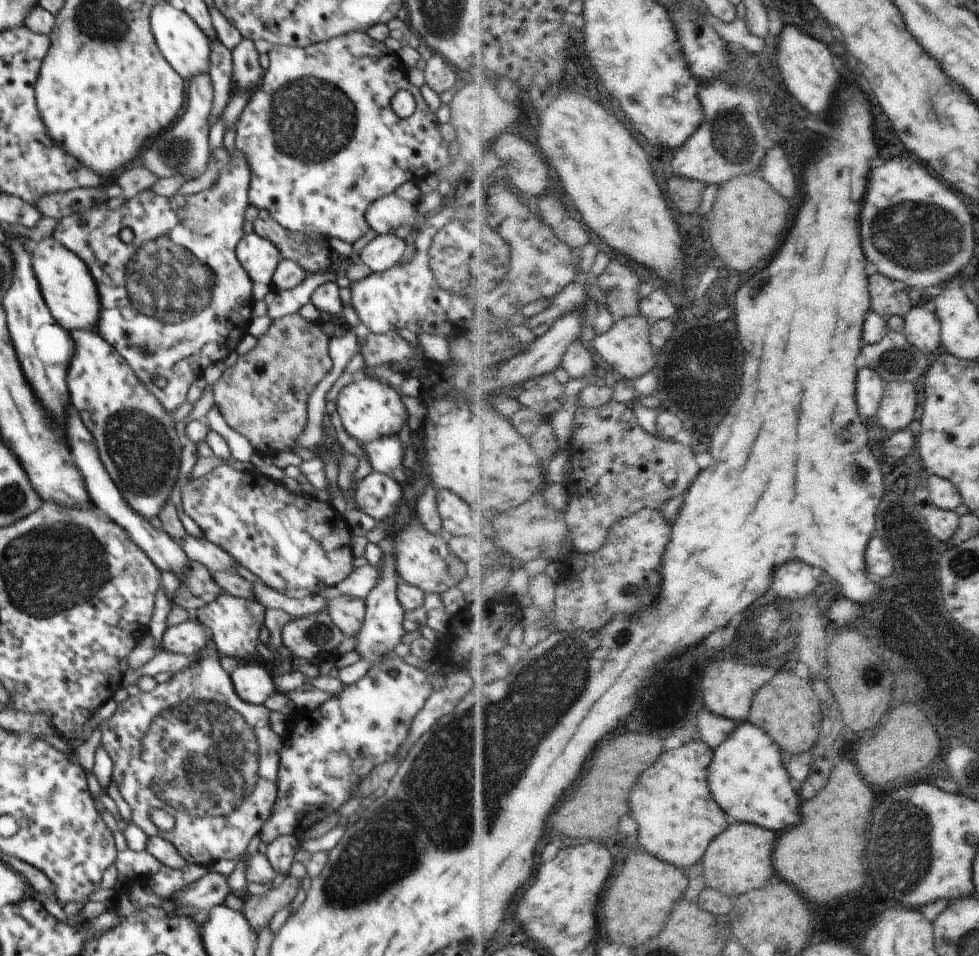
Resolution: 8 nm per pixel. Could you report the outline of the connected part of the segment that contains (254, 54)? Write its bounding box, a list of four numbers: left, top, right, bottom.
[231,39,265,90]

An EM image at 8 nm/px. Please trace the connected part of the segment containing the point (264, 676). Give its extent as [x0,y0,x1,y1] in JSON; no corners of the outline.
[230,664,276,705]

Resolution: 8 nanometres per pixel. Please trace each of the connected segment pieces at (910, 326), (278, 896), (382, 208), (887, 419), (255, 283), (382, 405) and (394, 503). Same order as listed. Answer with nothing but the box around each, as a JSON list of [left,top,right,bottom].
[[907,306,941,354],[242,875,302,932],[366,193,424,235],[878,381,918,430],[236,233,282,301],[336,375,408,444],[356,471,402,521]]

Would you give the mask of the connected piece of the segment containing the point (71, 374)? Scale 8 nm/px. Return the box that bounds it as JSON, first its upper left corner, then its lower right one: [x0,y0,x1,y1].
[66,330,183,520]

